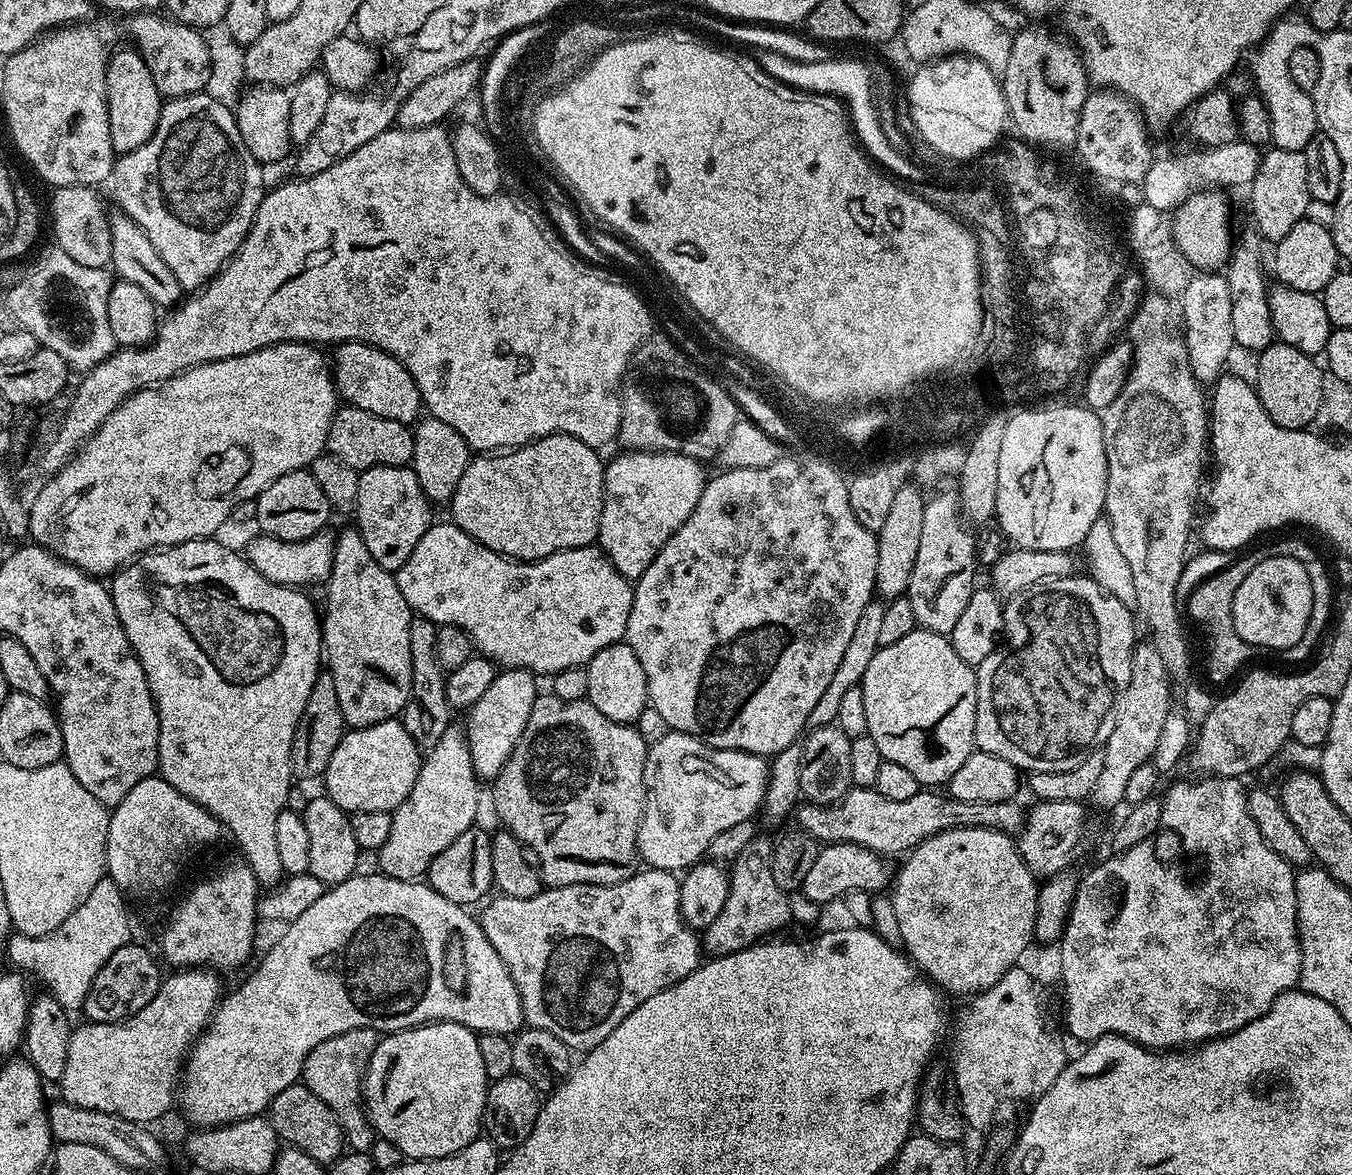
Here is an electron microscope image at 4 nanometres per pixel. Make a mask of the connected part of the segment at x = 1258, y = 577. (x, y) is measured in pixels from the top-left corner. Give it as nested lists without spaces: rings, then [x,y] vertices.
[[[1265,555],[1253,568],[1249,568],[1242,586],[1232,594],[1232,629],[1253,649],[1256,648],[1292,648],[1301,643],[1304,631],[1310,622],[1312,613],[1312,586],[1309,569],[1289,556]]]

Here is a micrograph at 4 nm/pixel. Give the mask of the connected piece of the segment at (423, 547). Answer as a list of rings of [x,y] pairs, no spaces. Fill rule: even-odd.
[[[434,522],[422,534],[418,546],[406,558],[406,562],[394,574],[398,582],[398,590],[402,590],[402,598],[412,607],[413,613],[417,616],[424,616],[428,620],[433,620],[436,625],[449,624],[458,626],[463,632],[472,639],[472,647],[481,656],[488,657],[495,662],[501,669],[506,668],[525,668],[527,672],[535,674],[537,677],[551,677],[557,672],[567,668],[583,668],[602,650],[611,644],[618,644],[624,640],[626,622],[630,622],[630,606],[632,605],[632,594],[634,591],[633,581],[626,579],[622,574],[618,574],[615,566],[608,561],[607,556],[600,551],[599,547],[589,546],[586,548],[571,548],[565,552],[555,552],[541,560],[531,562],[521,562],[509,560],[506,556],[499,556],[494,550],[482,546],[470,534],[466,534],[457,524],[451,522]]]

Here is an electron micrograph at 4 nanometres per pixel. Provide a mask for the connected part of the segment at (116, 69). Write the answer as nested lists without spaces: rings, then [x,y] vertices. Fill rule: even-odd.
[[[135,47],[120,48],[111,53],[104,71],[104,93],[108,99],[108,121],[110,122],[110,142],[113,153],[123,154],[138,150],[154,134],[158,126],[164,100],[158,86],[150,74],[150,66]]]

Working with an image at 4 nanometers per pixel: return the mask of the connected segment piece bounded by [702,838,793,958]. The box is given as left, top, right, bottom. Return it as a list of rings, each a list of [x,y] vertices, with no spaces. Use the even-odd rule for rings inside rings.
[[[757,838],[744,845],[742,854],[731,861],[726,906],[722,906],[722,914],[702,932],[702,948],[709,957],[729,956],[743,948],[751,948],[775,937],[772,936],[775,932],[793,923],[789,893],[783,892],[778,882],[774,882],[773,847],[771,839]]]

